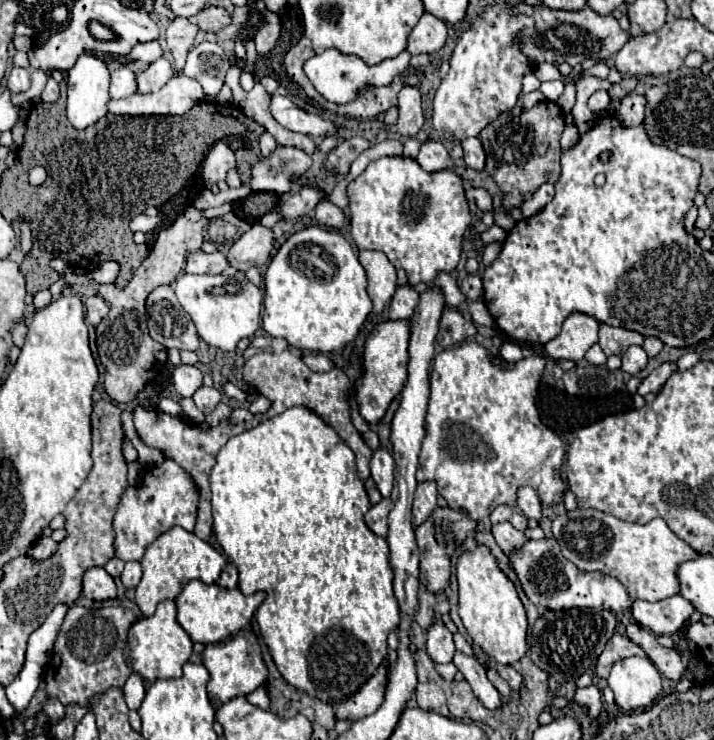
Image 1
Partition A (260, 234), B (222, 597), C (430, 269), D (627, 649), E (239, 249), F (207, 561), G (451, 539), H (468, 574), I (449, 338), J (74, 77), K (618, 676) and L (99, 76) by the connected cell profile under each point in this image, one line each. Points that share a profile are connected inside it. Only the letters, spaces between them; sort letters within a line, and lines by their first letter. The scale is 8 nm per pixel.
A E
B
C
D
F
G
H
I
J L
K

